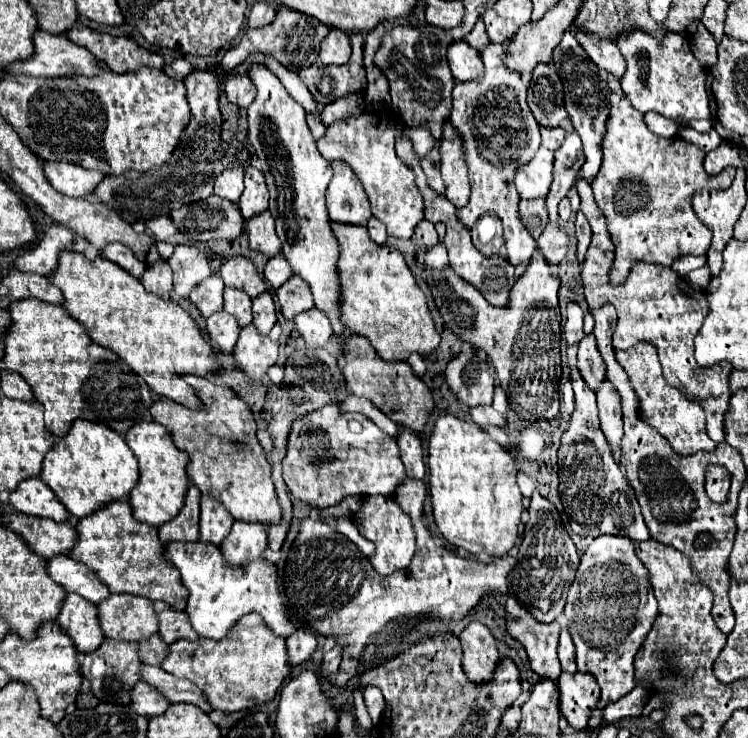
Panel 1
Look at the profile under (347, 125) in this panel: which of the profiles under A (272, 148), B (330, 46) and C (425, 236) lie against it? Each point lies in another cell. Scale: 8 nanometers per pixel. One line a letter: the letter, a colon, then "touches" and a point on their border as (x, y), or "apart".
A: touches (321, 154)
B: apart
C: touches (415, 227)

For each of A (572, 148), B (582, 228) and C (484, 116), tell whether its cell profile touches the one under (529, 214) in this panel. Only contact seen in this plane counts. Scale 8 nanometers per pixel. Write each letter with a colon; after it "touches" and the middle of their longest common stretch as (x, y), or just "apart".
A: touches (546, 209)
B: apart
C: touches (523, 222)

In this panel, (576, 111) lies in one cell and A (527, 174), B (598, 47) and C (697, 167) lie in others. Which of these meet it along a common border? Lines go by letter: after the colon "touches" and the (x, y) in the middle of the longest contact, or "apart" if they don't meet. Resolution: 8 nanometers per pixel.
A: apart
B: touches (585, 51)
C: touches (602, 141)

